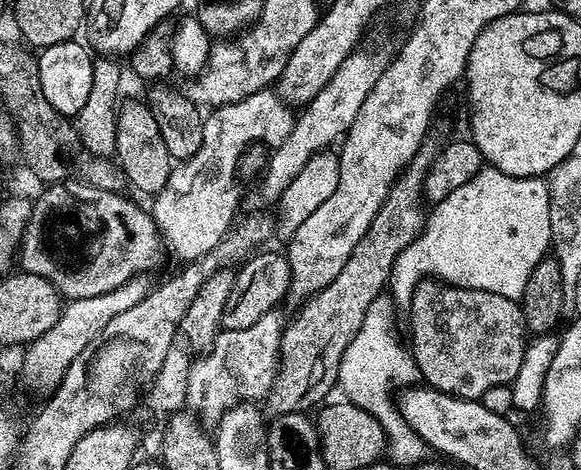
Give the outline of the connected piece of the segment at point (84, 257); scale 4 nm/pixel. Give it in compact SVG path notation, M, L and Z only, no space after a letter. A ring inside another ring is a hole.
M55 183L34 198L31 218L17 250L17 265L22 272L49 279L60 298L76 301L105 295L105 291L113 291L129 279L150 274L150 269L162 263L165 242L146 208L138 209L119 193L78 197L67 193L67 187ZM55 225L63 229L56 241Z

